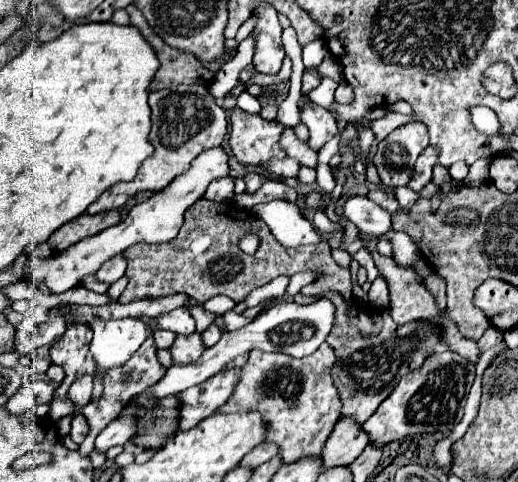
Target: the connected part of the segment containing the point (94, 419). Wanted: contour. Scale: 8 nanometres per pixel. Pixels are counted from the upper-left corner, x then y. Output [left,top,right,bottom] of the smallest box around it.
[79,337,165,455]

